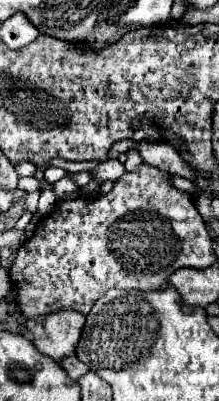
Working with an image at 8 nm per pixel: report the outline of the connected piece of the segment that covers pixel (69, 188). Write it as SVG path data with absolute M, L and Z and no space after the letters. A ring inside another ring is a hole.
M63 177L55 183L57 199L75 199L79 195L79 185L71 177Z

